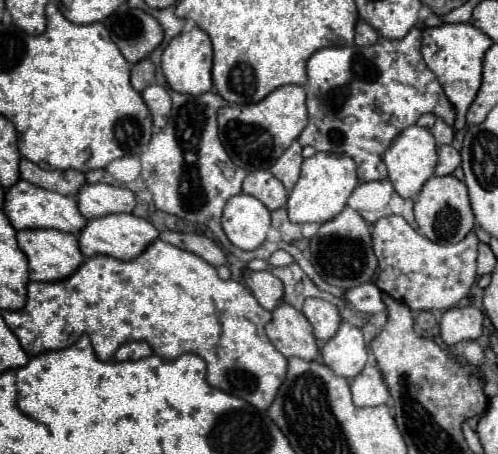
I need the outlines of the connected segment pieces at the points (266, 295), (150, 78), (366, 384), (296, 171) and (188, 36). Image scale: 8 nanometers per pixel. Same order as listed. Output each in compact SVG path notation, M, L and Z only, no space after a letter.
M244 270L242 274L242 282L252 290L254 298L266 308L272 310L274 306L280 304L282 300L282 282L270 274L268 270L262 272L254 272L254 270Z
M148 58L136 62L136 64L132 66L130 82L132 82L134 90L142 92L146 86L150 86L150 84L154 82L154 64L152 64Z
M366 366L350 384L352 402L356 406L380 406L386 404L390 394L378 372L378 368Z
M292 142L290 148L272 164L270 172L286 186L286 190L292 190L300 178L302 162L304 162L302 146L298 142Z
M192 28L190 32L178 34L162 54L162 72L174 92L180 94L204 94L212 90L212 42L210 36L200 30Z

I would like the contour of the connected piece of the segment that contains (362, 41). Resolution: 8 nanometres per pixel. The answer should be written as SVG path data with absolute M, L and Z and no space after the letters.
M358 22L356 24L356 44L358 46L370 46L370 44L374 44L378 40L378 32L370 26L370 24L366 24L366 22Z

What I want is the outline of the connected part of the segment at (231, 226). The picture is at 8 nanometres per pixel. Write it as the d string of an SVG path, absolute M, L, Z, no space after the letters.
M232 196L222 212L222 228L240 250L256 250L268 234L270 210L254 196Z

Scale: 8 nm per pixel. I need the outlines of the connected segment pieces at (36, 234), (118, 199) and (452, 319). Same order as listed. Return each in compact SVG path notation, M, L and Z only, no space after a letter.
M20 230L16 234L20 250L28 258L28 270L30 270L30 280L38 282L56 282L62 278L68 278L84 260L80 248L78 248L78 238L74 234L66 234L60 230Z
M84 184L78 192L78 210L86 220L92 216L116 214L116 212L132 212L136 206L134 194L122 186L110 184Z
M474 306L450 308L440 320L440 338L446 346L454 346L464 340L476 340L482 334L482 312Z

